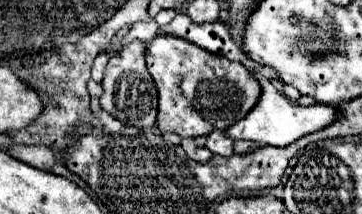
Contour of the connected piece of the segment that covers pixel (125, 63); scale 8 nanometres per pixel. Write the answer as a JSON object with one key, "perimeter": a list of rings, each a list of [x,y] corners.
{"perimeter":[[[133,40],[125,48],[121,48],[107,64],[103,76],[103,94],[99,98],[101,108],[109,112],[113,118],[133,124],[137,128],[149,128],[157,120],[157,90],[153,78],[145,66],[145,44]]]}

